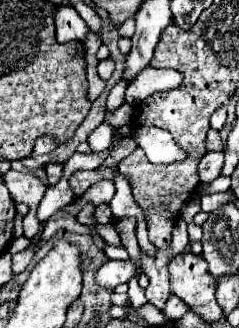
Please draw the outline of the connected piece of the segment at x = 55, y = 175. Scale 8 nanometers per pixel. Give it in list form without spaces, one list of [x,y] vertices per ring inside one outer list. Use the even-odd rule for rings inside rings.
[[[54,163],[48,164],[45,168],[48,182],[50,186],[53,186],[59,182],[63,175],[63,164]]]

